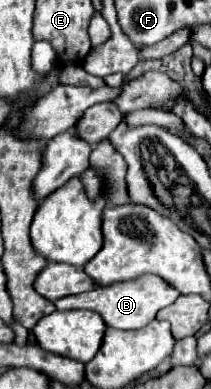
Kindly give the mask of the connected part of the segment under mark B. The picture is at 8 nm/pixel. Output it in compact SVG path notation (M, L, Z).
M143 274L139 278L133 278L129 282L117 282L111 286L97 286L91 292L75 294L75 296L65 296L55 302L57 310L73 310L73 308L83 308L83 310L95 310L103 316L107 326L119 328L119 330L135 330L147 326L161 308L173 304L177 300L177 290L171 288L163 278L155 274Z

